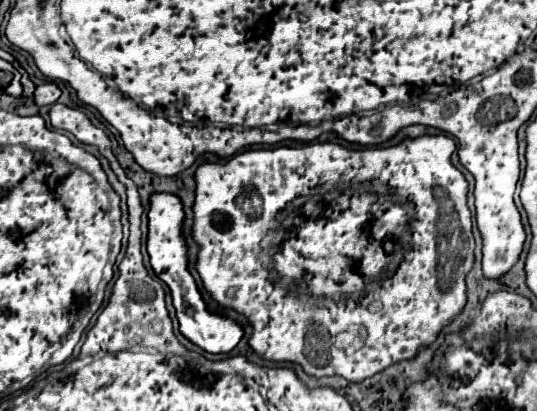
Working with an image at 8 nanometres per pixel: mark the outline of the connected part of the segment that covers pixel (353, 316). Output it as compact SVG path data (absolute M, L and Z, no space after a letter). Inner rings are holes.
M421 135L417 139L407 137L391 147L349 149L331 141L315 141L301 147L247 149L221 163L203 161L195 171L191 237L199 245L195 269L205 291L219 307L247 317L253 329L247 343L261 359L297 363L315 379L339 375L349 383L361 383L395 363L415 359L463 311L467 303L465 273L475 263L475 239L467 207L469 183L453 167L453 151L455 143L451 137ZM405 201L417 207L417 217L407 215ZM443 207L453 207L453 213L459 211L461 227L461 263L459 273L451 273L451 277L441 275L439 255L433 253L437 249L437 243L433 245L437 241L437 223L445 215ZM407 231L411 231L409 241L413 249L405 251ZM265 237L273 241L273 247L269 249L269 257L261 259L265 251L261 249L261 241ZM259 265L265 267L267 277L259 277ZM231 289L233 297L227 297ZM339 301L345 301L343 317L329 307ZM349 325L363 327L363 341L359 339L357 345L343 351L337 345L337 335Z

